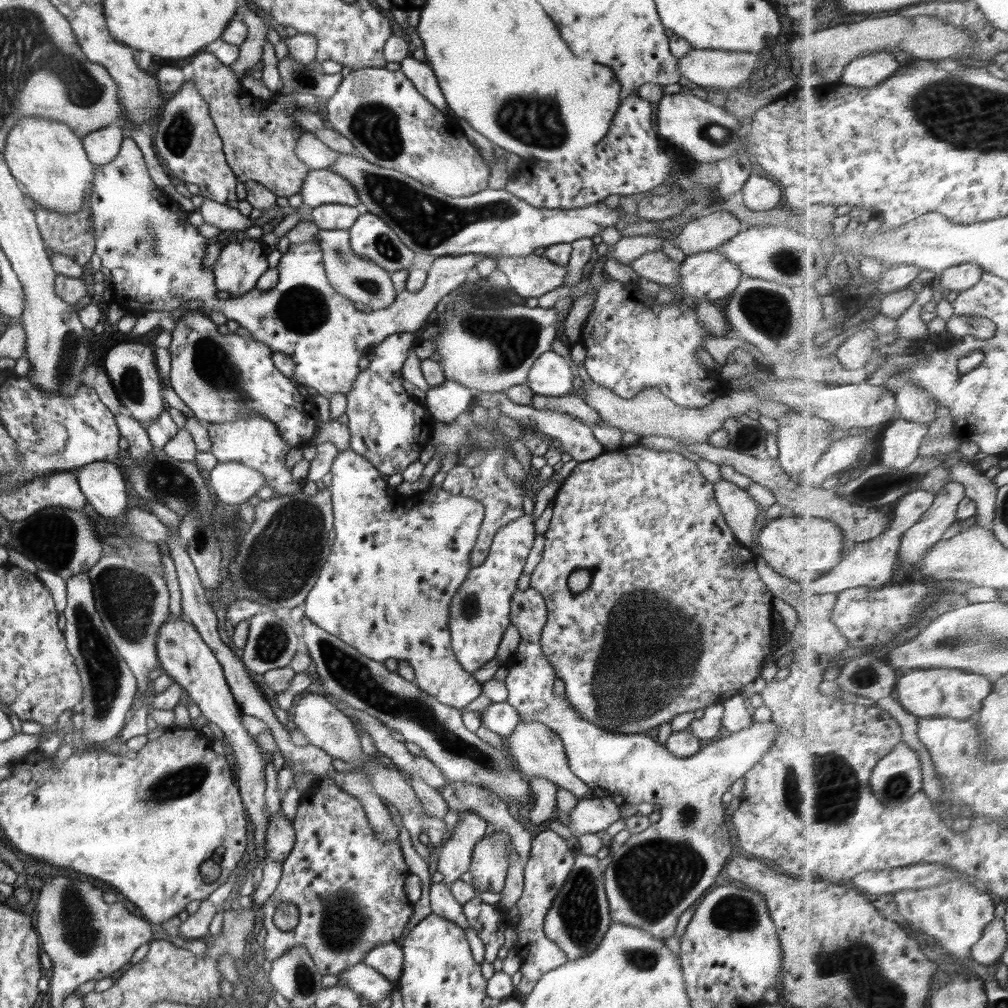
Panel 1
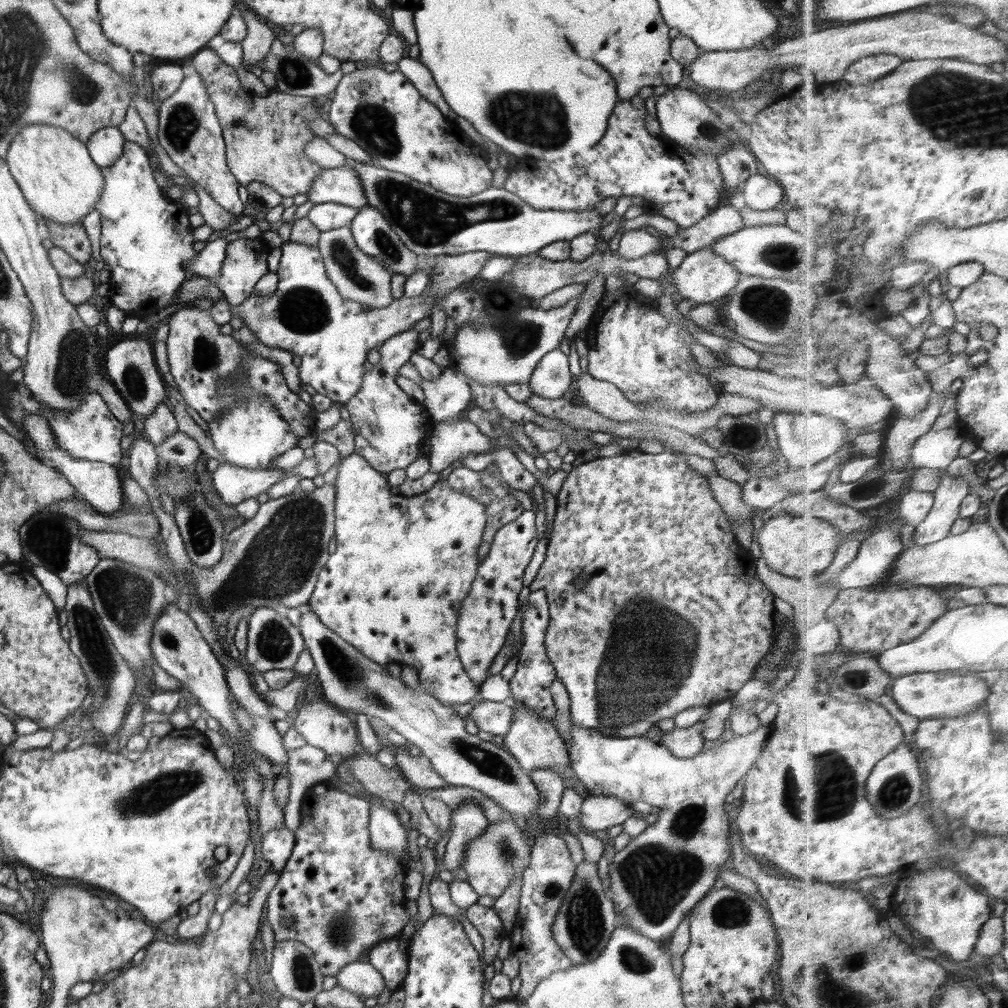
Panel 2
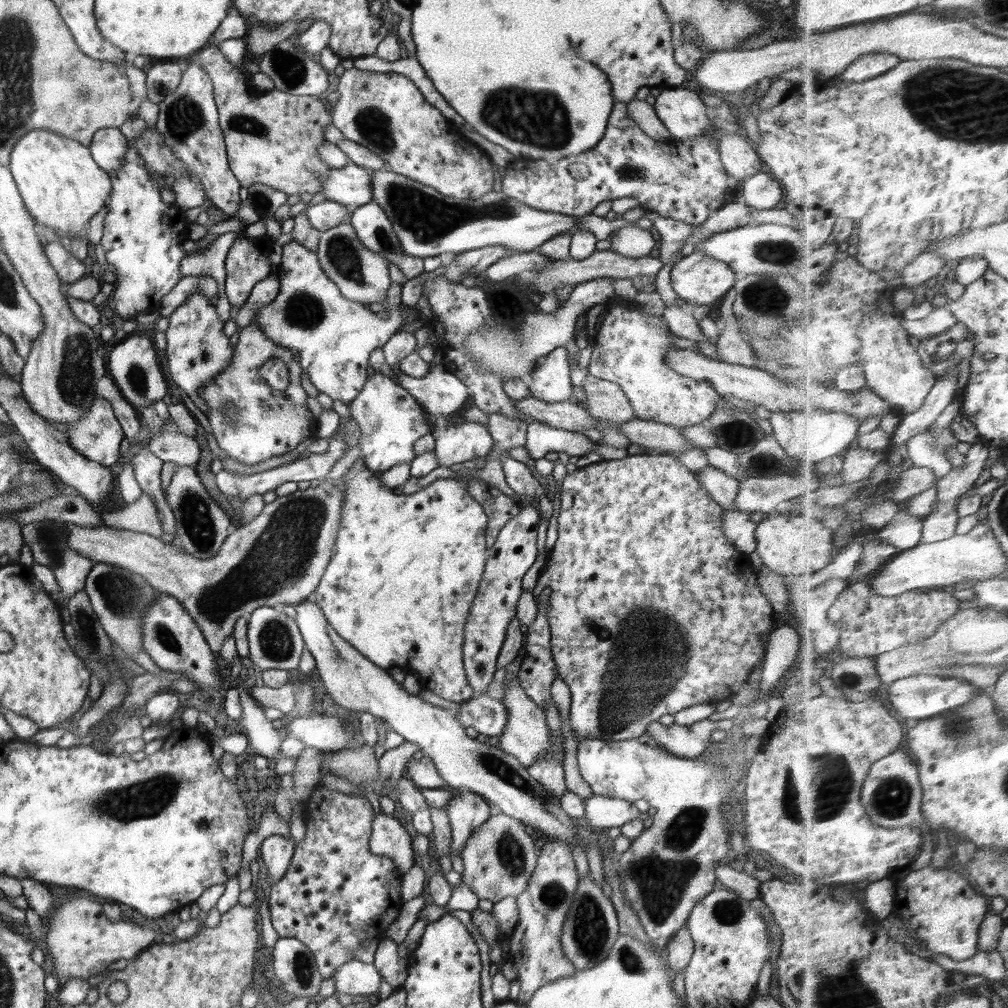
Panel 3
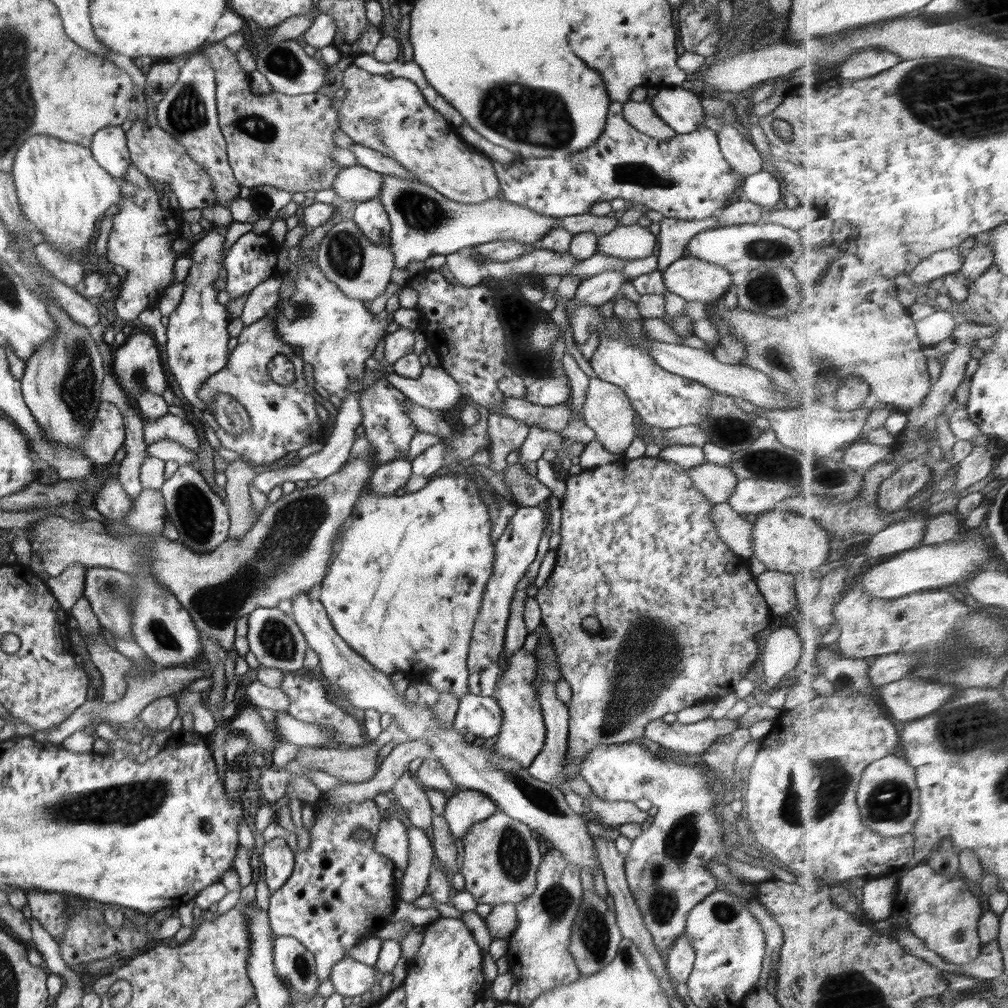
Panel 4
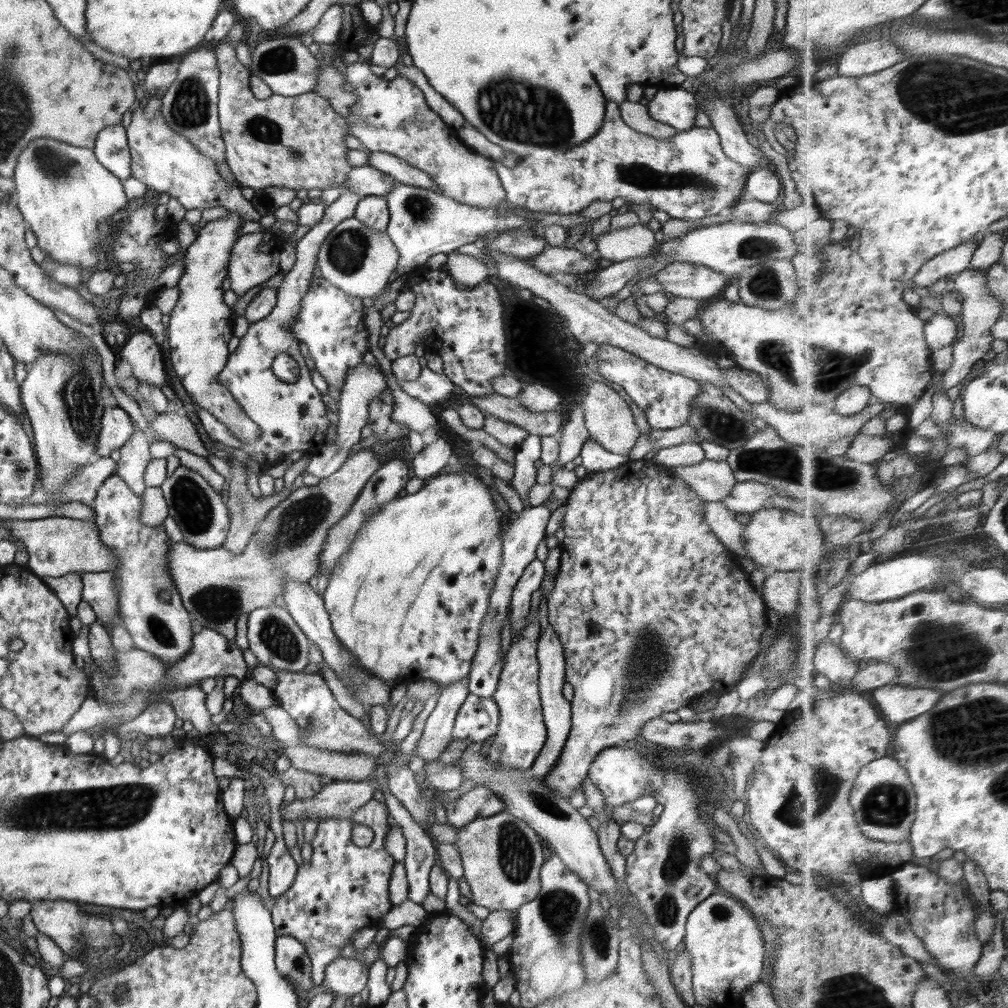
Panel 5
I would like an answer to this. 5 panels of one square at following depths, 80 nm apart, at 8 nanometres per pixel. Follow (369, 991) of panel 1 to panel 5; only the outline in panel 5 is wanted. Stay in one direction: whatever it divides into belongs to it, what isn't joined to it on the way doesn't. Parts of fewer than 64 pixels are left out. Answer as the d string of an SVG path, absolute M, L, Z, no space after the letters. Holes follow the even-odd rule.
M336 958L326 966L323 985L333 993L346 995L348 999L360 994L367 987L369 967L352 958Z

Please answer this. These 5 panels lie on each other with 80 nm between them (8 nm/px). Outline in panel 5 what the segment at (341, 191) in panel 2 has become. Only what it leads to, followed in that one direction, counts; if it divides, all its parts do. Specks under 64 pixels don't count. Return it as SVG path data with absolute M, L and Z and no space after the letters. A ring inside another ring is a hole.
M373 166L353 167L347 174L346 182L343 182L342 190L350 189L362 197L384 197L390 194L395 179Z

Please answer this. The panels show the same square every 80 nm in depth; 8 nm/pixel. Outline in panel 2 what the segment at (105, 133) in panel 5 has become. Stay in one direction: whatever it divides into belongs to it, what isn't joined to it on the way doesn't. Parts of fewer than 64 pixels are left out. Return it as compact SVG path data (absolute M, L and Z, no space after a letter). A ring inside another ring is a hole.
M108 126L93 133L86 146L96 166L104 168L114 164L122 156L124 142L119 128Z

